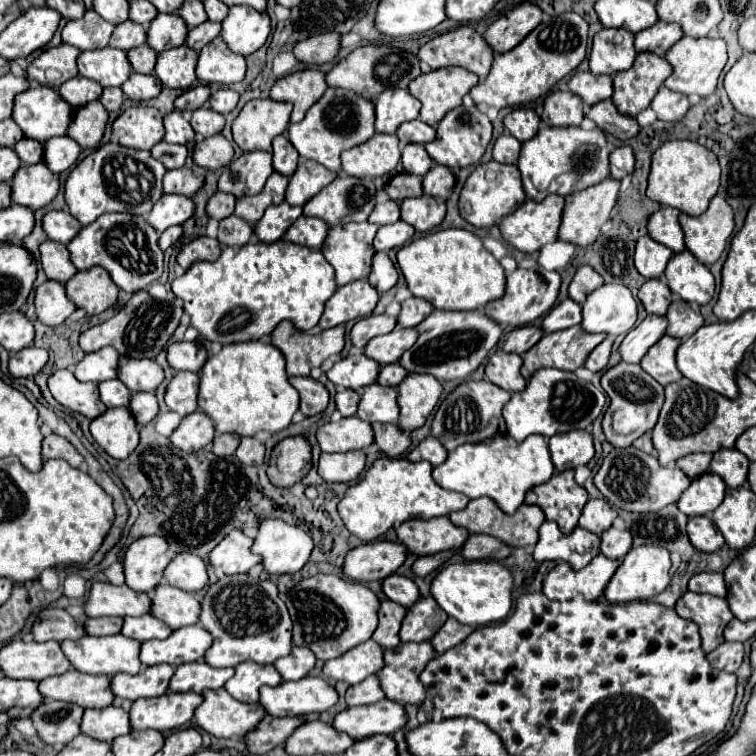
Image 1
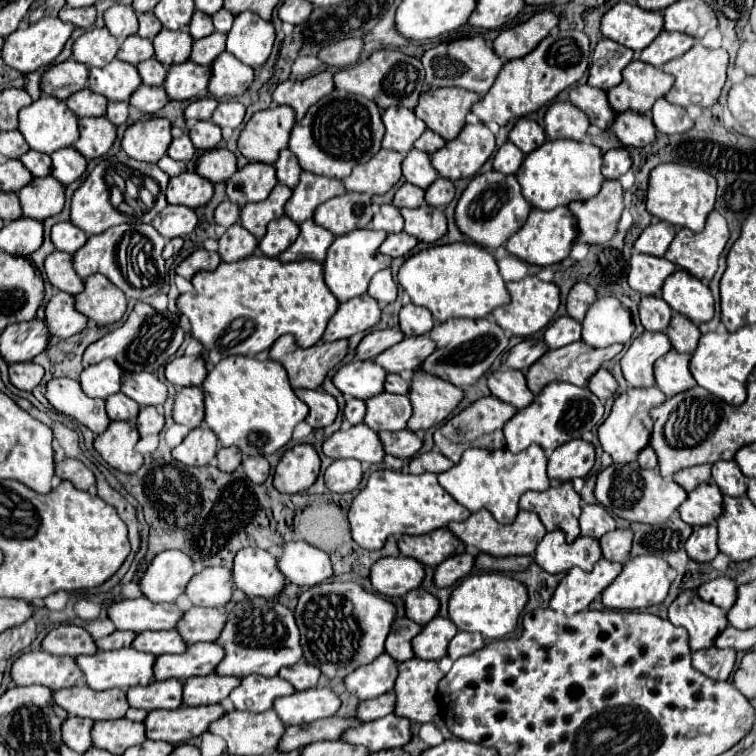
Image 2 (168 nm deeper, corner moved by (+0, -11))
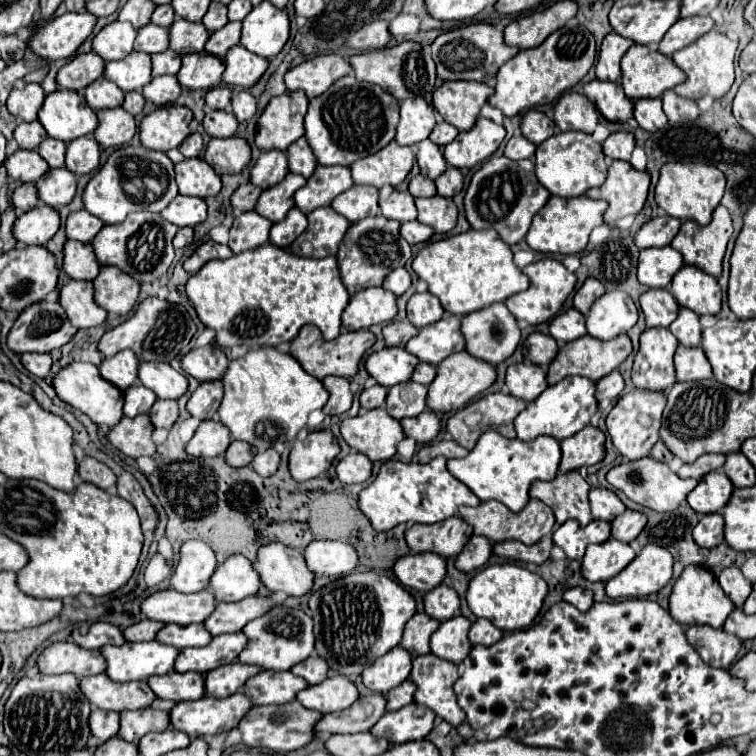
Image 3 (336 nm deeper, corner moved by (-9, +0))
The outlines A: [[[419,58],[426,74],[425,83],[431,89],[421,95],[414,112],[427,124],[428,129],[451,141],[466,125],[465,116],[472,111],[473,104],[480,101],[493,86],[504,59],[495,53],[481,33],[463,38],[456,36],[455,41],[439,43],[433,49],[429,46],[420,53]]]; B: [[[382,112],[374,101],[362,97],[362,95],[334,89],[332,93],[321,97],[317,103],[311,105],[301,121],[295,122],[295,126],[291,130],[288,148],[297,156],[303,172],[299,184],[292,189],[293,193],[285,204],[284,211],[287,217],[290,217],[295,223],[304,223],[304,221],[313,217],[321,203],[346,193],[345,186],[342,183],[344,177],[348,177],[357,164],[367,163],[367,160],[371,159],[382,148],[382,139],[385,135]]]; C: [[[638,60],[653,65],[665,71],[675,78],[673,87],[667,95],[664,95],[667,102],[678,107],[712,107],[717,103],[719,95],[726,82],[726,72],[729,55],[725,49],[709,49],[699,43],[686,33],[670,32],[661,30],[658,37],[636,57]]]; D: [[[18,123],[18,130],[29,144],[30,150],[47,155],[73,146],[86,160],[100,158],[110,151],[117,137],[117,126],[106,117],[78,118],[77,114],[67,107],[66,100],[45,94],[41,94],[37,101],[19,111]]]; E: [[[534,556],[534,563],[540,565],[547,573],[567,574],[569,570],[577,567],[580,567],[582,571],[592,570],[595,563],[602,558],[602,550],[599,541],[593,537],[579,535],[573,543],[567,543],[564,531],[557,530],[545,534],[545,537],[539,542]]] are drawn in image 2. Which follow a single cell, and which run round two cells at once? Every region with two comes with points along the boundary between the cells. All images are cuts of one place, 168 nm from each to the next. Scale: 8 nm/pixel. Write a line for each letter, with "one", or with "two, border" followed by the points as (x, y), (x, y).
A: two, border (431, 88), (459, 86), (473, 90), (481, 96)
B: two, border (303, 172), (307, 171), (312, 174), (341, 180)
C: two, border (695, 44), (677, 56), (659, 67)
D: two, border (79, 118), (79, 136), (72, 145)
E: one

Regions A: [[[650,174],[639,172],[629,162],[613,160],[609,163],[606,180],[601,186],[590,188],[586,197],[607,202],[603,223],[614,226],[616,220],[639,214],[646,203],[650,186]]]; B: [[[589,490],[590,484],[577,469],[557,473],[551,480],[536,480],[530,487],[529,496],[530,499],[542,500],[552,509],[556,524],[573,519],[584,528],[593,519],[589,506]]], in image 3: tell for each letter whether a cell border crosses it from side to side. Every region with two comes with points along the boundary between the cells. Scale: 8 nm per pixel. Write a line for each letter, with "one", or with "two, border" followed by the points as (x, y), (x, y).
A: one
B: one

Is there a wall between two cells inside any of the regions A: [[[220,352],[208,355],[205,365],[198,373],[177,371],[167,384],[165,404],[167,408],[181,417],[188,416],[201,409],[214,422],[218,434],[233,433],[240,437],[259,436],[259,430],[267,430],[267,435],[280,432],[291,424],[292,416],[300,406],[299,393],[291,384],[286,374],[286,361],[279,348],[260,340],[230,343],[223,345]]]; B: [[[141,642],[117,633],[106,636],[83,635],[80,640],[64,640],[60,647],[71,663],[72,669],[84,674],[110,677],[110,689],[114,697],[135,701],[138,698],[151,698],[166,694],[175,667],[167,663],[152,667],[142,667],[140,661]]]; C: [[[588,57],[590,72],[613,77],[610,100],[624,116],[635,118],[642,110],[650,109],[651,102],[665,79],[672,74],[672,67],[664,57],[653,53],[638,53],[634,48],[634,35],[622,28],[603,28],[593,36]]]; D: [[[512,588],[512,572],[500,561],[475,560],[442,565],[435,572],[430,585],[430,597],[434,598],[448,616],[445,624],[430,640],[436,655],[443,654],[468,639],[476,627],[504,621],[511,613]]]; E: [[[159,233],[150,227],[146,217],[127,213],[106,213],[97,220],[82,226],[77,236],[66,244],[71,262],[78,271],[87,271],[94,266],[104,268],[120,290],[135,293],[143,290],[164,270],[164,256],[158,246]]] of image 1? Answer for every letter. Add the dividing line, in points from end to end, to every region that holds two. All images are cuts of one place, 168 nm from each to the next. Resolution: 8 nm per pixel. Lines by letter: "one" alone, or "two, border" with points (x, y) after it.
A: two, border (198, 373), (199, 382), (196, 399), (198, 408)
B: two, border (142, 667), (133, 674), (117, 672), (110, 677)
C: two, border (637, 52), (632, 63), (627, 68), (617, 71), (613, 77)
D: two, border (448, 618), (453, 617), (461, 623), (470, 624), (475, 627)
E: one

